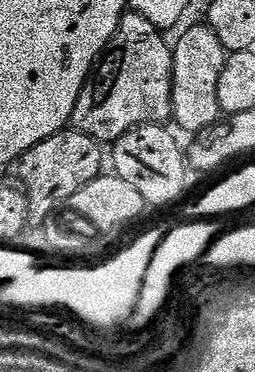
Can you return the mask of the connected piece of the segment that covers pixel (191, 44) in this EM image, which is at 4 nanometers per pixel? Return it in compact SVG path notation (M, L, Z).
M207 25L189 27L173 48L173 118L185 131L200 133L207 130L222 118L219 105L219 73L223 73L223 65L227 52L223 41Z

